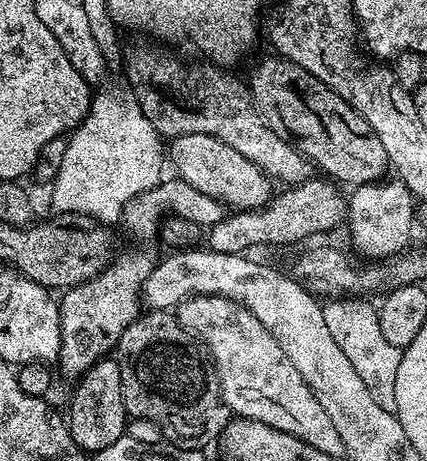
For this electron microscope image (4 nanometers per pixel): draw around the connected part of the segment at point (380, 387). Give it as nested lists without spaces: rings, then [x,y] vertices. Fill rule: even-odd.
[[[331,300],[323,306],[325,328],[329,328],[329,336],[333,338],[344,352],[365,384],[365,388],[373,396],[381,408],[394,411],[395,409],[395,381],[397,368],[403,359],[403,350],[389,344],[381,333],[378,323],[379,312],[374,305],[367,302],[347,302],[351,300]]]

